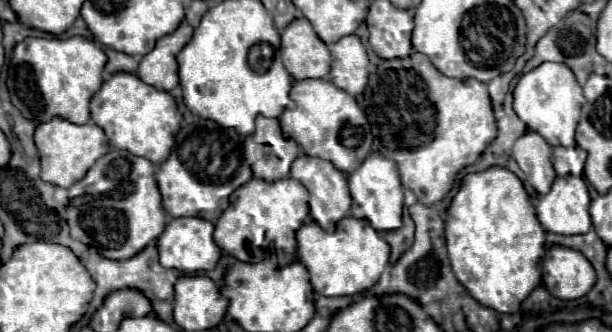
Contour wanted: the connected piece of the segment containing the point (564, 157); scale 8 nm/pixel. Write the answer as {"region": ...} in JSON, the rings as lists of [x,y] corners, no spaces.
{"region":[[[558,146],[554,148],[554,168],[558,176],[572,174],[572,176],[582,176],[587,153],[580,147],[564,148]]]}

